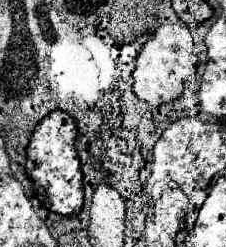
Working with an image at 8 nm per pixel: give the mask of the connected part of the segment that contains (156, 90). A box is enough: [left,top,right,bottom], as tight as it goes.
[133,25,197,105]

